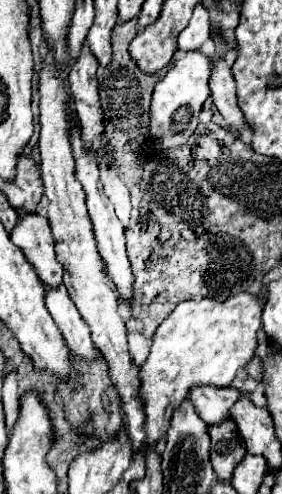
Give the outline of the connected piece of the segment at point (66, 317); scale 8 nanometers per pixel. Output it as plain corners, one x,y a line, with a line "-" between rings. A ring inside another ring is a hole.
60,284
56,290
46,290
46,308
60,328
66,346
74,354
84,356
88,362
96,360
98,350
92,344
88,324
80,318
74,302
68,298
68,290
64,290
64,284

